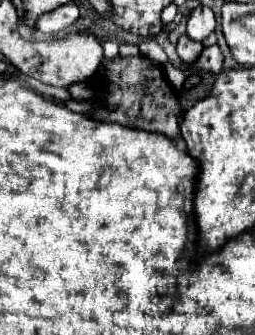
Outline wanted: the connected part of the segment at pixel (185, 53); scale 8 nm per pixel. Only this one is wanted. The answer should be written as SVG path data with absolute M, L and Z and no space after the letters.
M182 36L182 38L178 40L178 46L176 46L176 48L178 48L180 60L182 60L184 64L188 64L190 68L196 64L200 52L204 50L204 46L202 46L200 42L192 42L188 36Z

